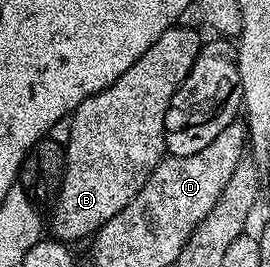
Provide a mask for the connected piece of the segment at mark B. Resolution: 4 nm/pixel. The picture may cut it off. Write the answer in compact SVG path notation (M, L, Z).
M186 24L172 26L115 84L111 84L103 92L83 100L79 108L71 115L70 140L64 145L65 148L65 175L61 191L57 201L51 207L53 213L53 234L54 239L66 244L73 244L76 238L88 239L97 233L111 216L119 216L127 204L131 204L133 197L140 192L143 184L151 176L151 172L166 157L165 148L165 117L167 108L173 99L173 93L178 86L187 80L195 60L199 56L203 45L203 38L200 38L191 27Z

